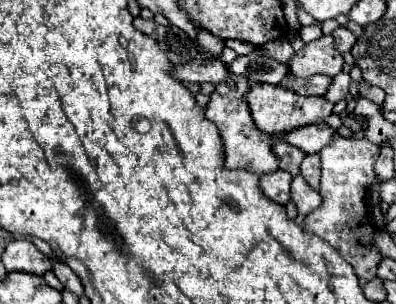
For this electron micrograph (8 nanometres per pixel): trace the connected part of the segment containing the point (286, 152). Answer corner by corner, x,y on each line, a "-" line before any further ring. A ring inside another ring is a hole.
274,139
274,153
276,157
280,157
280,169
288,171
290,175
300,175
300,163
302,159
306,157
304,151
300,151
298,147
286,143
286,141
280,141
280,139

